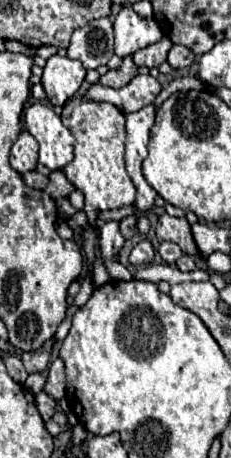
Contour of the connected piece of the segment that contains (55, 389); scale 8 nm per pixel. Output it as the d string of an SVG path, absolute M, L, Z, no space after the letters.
M61 358L51 362L49 376L47 376L43 392L53 396L55 400L61 400L65 396L65 364Z

